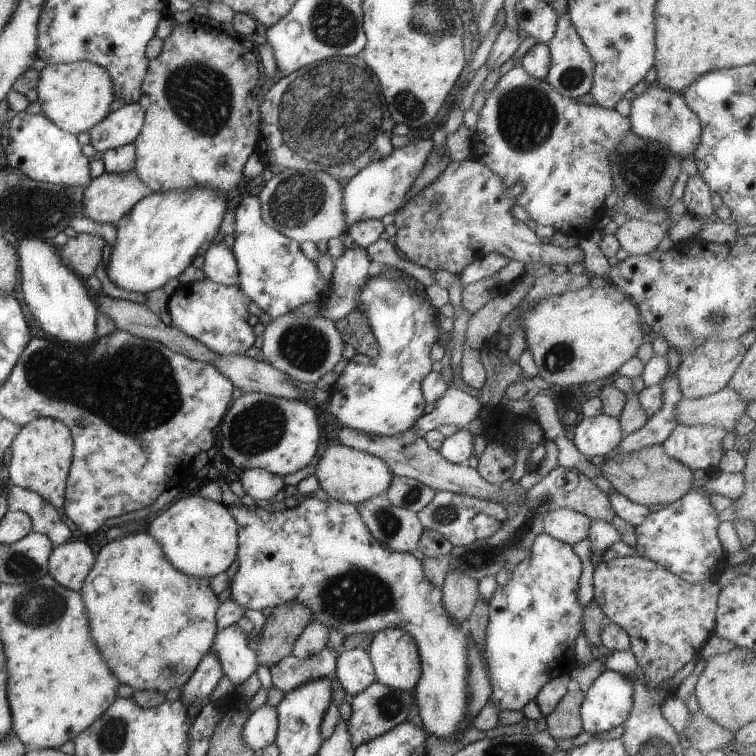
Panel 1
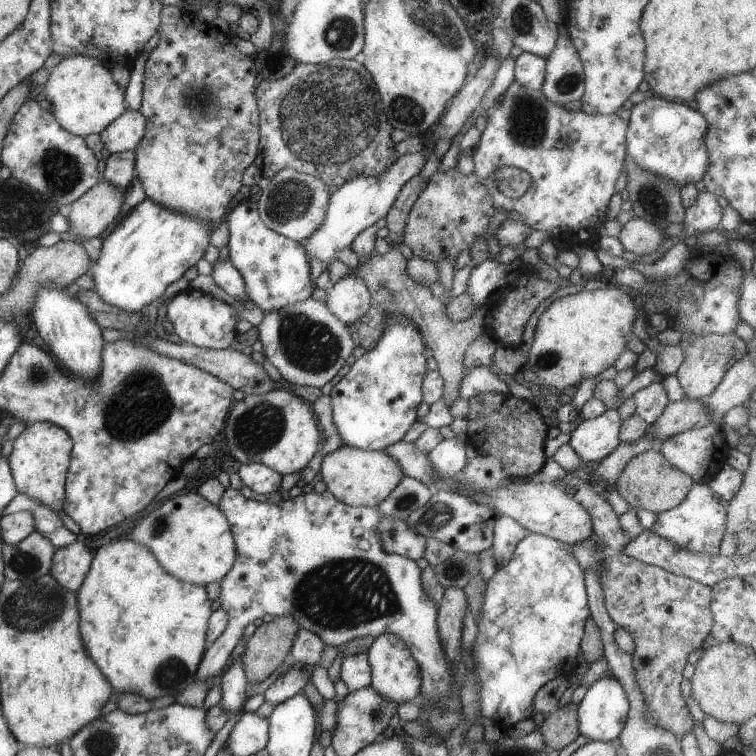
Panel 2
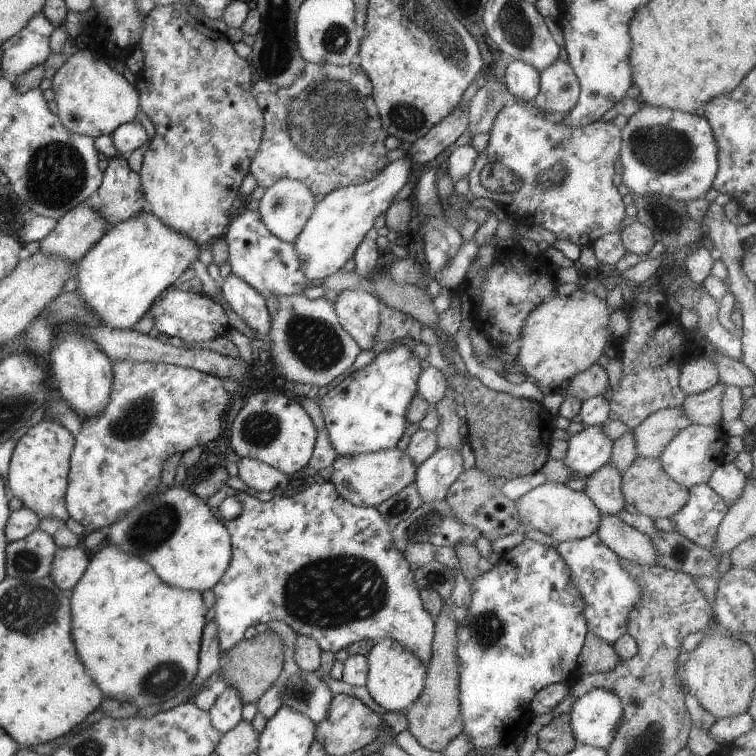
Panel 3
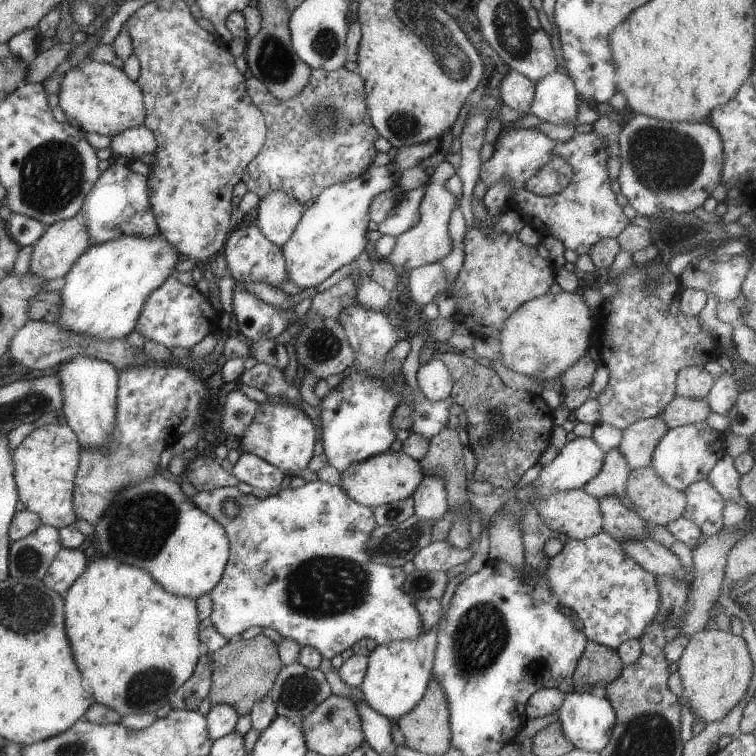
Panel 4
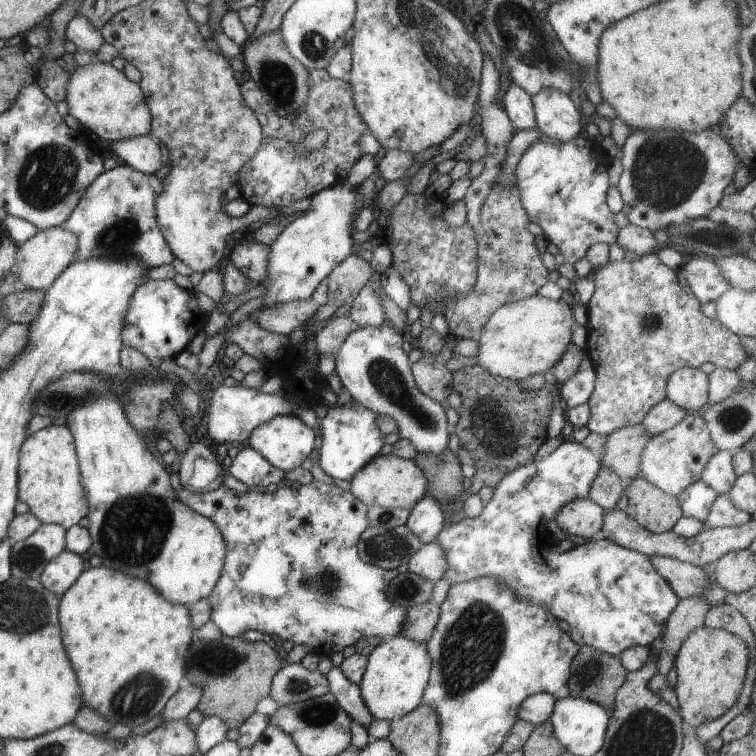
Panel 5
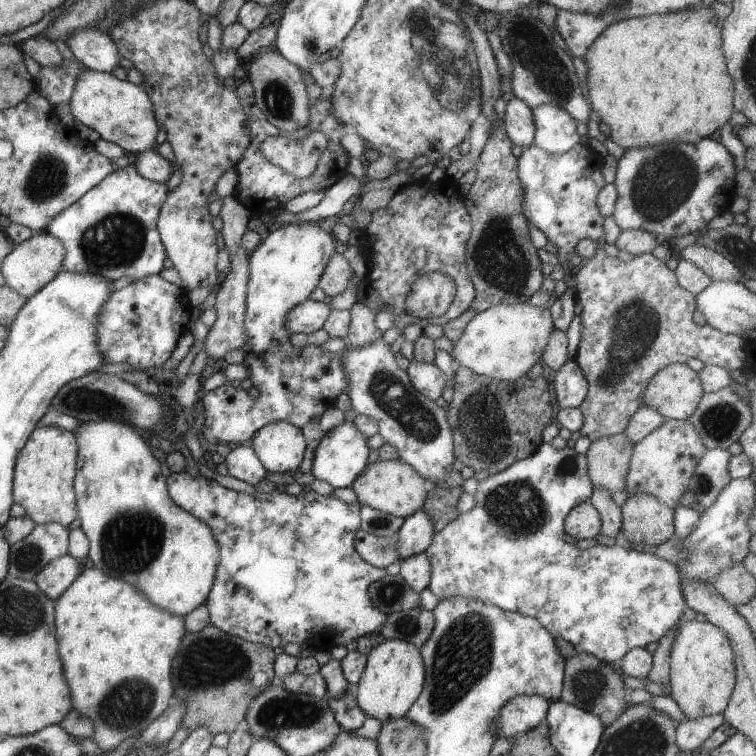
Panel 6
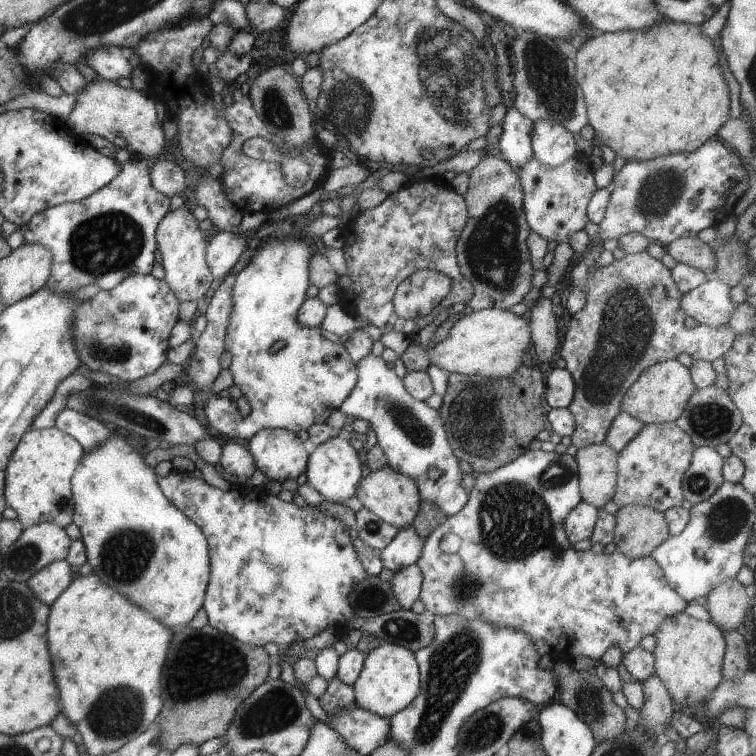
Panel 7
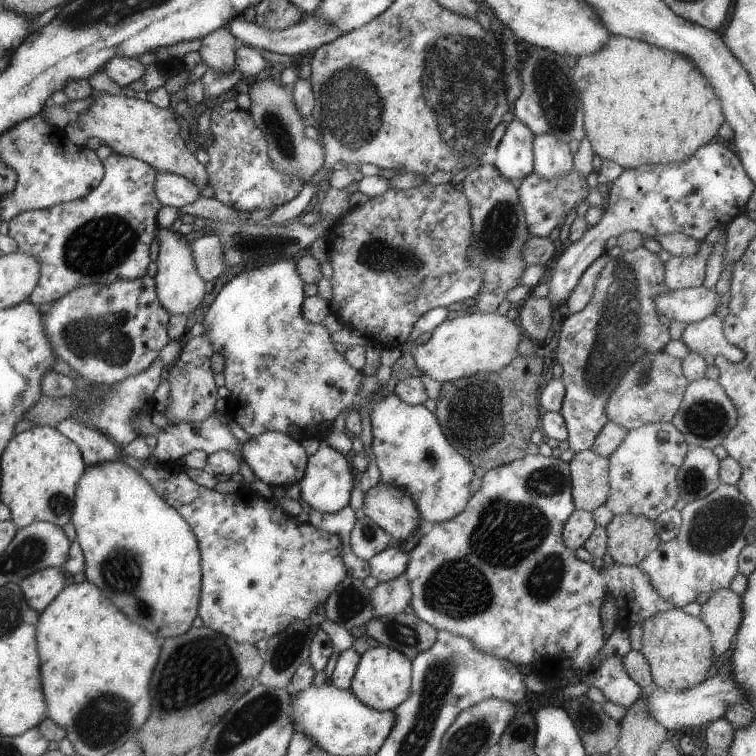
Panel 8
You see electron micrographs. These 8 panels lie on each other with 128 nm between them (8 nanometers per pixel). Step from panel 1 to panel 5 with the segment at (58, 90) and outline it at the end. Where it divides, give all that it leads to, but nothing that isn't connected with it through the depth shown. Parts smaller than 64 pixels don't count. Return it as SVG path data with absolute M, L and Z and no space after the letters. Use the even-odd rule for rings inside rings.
M93 61L71 70L64 100L68 114L97 140L111 143L150 133L150 113L138 84L128 80L110 64Z

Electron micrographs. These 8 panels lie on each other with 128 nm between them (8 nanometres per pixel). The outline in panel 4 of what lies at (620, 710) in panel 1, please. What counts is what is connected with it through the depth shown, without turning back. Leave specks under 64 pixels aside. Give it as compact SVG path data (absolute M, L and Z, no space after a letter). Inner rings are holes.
M567 693L558 708L563 736L574 748L599 752L611 734L615 714L610 702L591 693Z

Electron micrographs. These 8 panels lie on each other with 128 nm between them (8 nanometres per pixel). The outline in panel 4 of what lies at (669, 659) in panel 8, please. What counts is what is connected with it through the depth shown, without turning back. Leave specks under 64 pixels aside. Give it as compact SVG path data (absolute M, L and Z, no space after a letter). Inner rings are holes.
M704 629L694 633L689 638L681 657L677 660L677 670L683 686L682 697L687 701L690 712L703 723L711 723L721 719L735 704L739 703L747 691L752 676L753 664L747 651L746 644L740 636L733 636L729 631L717 629Z

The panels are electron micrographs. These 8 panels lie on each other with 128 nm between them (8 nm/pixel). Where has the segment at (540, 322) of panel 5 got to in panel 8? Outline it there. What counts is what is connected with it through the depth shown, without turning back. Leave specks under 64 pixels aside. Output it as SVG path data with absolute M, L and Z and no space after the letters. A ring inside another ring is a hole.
M494 312L467 313L447 318L431 331L431 336L413 348L415 366L423 375L439 384L460 379L478 372L503 370L517 353L517 344L523 334L516 320L509 320Z

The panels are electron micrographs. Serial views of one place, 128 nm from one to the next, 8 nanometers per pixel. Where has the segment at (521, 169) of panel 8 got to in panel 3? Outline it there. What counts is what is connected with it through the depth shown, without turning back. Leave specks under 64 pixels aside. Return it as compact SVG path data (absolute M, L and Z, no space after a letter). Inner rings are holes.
M511 60L505 68L503 80L510 98L531 100L539 90L540 73L523 60Z

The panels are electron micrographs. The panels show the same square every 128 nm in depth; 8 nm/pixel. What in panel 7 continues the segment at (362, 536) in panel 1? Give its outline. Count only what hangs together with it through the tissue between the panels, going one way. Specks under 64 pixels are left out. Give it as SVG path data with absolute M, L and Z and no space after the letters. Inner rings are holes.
M173 470L165 477L157 477L157 484L161 492L163 492L163 496L166 496L167 500L187 516L193 524L197 524L197 528L203 532L203 536L207 540L207 550L209 550L209 582L205 589L202 607L205 610L207 625L211 628L232 636L243 644L251 644L251 646L263 647L269 642L273 642L277 646L285 646L285 644L291 644L293 640L302 641L305 638L311 638L320 630L329 628L329 626L336 627L342 620L356 618L355 608L351 608L351 602L347 600L347 594L351 592L353 584L361 582L368 575L361 568L359 558L357 558L357 554L353 550L353 546L351 546L347 526L341 524L339 520L333 520L331 516L319 512L317 506L298 507L292 501L282 501L277 496L267 493L263 486L245 488L239 485L228 490L220 490L207 484L203 479L193 477L190 473L181 473Z

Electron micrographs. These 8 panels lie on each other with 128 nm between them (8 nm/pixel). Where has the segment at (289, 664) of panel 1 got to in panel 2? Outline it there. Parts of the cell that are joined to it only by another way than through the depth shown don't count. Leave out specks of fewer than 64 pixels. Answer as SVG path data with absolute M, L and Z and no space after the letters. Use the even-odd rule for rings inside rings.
M292 661L291 666L282 672L275 681L265 688L263 700L271 706L275 706L294 694L303 690L308 682L314 666L304 666L299 662Z

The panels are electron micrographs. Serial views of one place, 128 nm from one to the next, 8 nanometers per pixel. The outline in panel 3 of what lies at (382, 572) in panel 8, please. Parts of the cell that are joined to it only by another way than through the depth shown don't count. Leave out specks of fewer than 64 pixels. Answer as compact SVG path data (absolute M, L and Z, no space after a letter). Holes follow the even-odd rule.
M436 448L427 460L418 464L414 482L421 503L443 499L447 488L464 471L462 464L461 453L455 448Z

